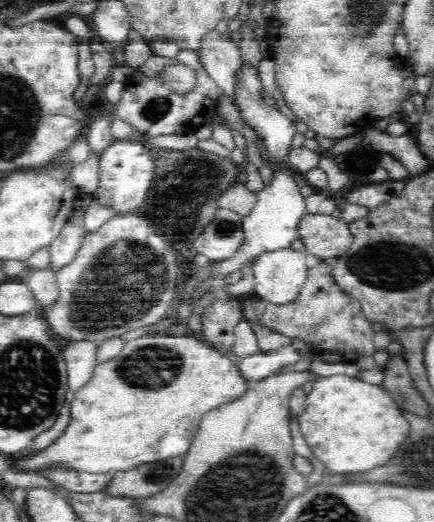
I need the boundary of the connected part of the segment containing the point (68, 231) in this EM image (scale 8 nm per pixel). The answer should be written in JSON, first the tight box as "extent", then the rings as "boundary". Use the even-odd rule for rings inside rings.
{"extent":[50,193,93,274],"boundary":[[[79,193],[72,217],[63,225],[59,238],[55,238],[55,242],[51,244],[50,265],[54,274],[57,274],[61,267],[70,263],[77,255],[82,239],[88,234],[86,228],[83,227],[83,216],[93,200],[93,194]]]}

